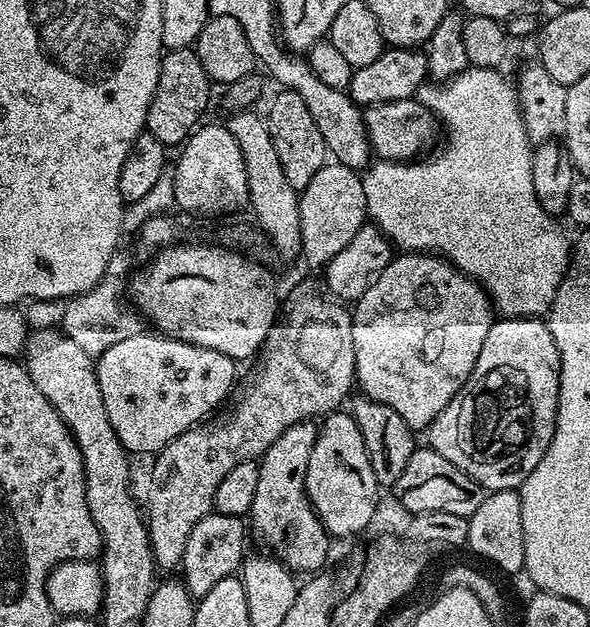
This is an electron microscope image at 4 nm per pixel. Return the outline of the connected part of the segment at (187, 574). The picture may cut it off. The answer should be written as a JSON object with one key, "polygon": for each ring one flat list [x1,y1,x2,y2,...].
{"polygon":[[217,512,204,515,196,524,196,528,192,528,192,533,188,535,188,544,184,544,180,567,181,581,185,582,186,591,190,593,191,598,203,598,208,592,212,592,213,586,220,584,220,580,239,573,247,553,246,534,248,538,248,526,242,518]]}

